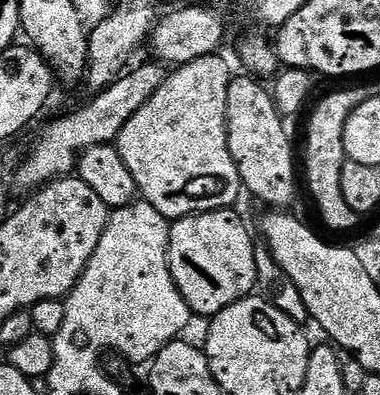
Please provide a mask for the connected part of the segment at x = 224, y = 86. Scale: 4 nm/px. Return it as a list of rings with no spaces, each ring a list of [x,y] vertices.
[[[209,54],[171,69],[152,100],[148,100],[148,104],[144,104],[144,108],[140,108],[140,112],[136,112],[136,116],[132,116],[118,133],[118,151],[124,164],[128,164],[128,172],[132,172],[132,180],[136,180],[139,195],[168,220],[213,210],[229,210],[235,205],[233,202],[244,194],[240,172],[228,148],[226,131],[231,77],[229,64],[218,54]]]

